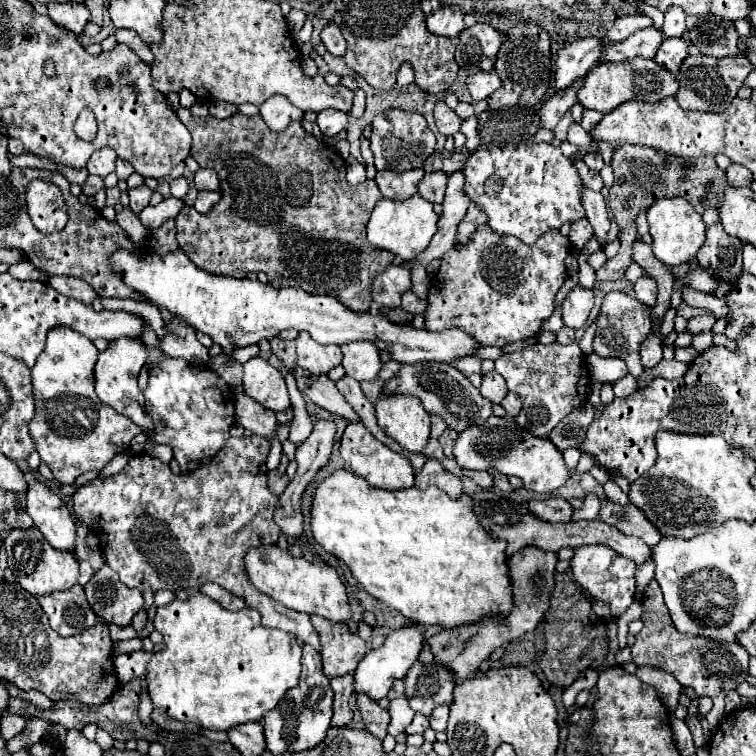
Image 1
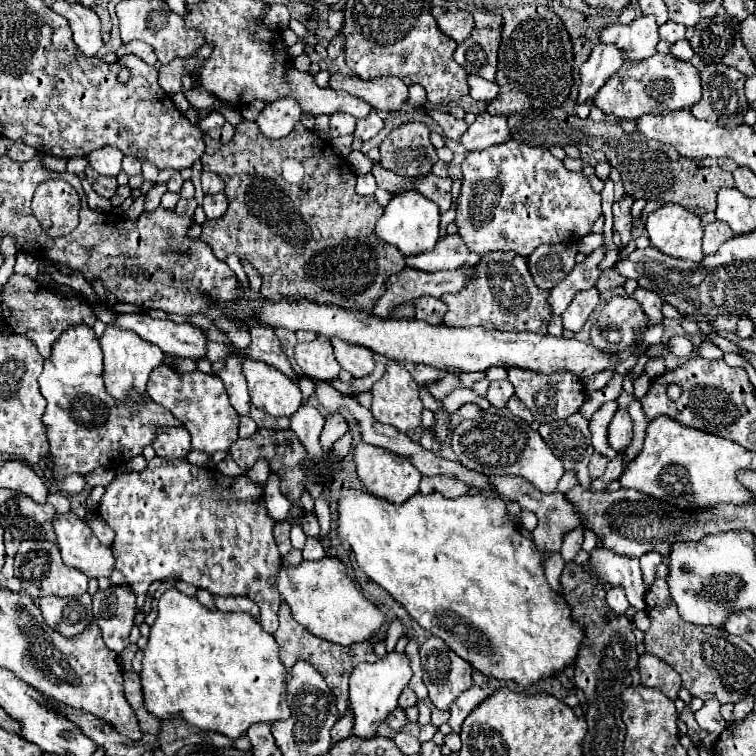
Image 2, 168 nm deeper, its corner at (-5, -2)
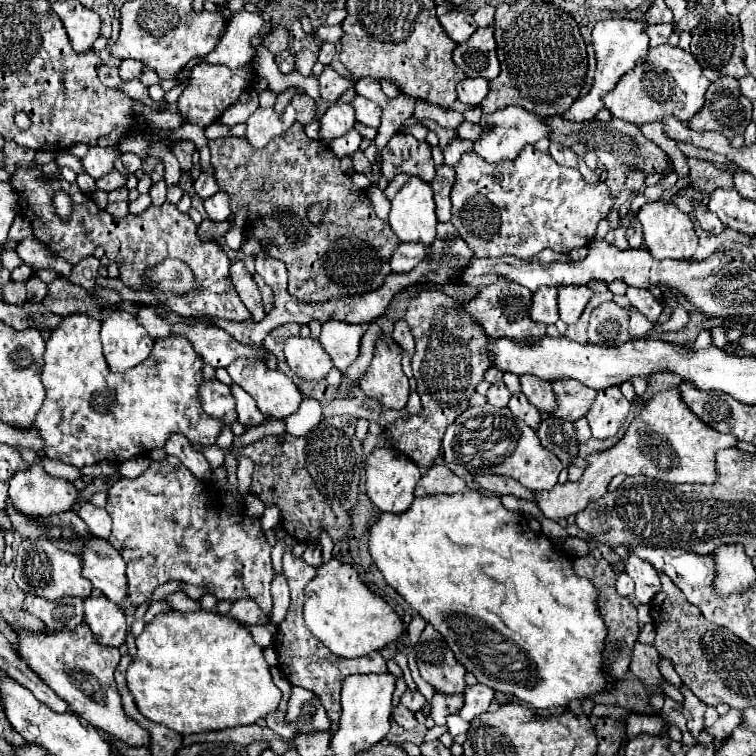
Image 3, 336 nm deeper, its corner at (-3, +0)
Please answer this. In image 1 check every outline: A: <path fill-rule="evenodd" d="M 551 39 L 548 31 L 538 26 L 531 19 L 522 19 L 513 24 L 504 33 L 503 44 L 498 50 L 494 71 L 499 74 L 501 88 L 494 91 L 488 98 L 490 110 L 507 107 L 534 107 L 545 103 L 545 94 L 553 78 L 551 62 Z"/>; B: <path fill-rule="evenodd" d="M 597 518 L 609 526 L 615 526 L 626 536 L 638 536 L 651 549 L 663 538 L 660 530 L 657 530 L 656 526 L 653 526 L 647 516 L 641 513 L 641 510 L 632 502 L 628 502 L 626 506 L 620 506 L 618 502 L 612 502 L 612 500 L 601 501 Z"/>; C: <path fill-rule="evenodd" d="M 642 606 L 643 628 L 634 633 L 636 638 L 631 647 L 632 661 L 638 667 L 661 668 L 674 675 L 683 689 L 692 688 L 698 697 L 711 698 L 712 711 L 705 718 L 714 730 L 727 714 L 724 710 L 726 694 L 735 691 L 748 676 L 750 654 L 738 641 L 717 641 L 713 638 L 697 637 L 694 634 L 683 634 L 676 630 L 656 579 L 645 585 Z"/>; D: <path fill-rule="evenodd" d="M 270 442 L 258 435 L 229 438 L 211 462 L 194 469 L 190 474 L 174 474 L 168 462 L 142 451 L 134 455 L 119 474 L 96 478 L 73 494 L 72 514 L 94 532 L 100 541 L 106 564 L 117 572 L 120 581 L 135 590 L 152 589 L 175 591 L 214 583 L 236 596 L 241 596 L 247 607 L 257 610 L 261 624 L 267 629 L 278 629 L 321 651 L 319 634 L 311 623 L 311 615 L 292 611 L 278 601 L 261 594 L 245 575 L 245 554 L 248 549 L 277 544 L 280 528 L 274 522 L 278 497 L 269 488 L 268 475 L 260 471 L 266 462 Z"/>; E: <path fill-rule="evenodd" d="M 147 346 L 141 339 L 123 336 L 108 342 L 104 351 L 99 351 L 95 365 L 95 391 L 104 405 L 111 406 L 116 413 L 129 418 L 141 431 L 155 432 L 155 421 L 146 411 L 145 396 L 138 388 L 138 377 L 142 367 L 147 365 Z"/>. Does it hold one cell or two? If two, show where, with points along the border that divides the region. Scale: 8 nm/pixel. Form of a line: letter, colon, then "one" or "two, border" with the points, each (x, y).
A: one
B: one
C: one
D: one
E: one

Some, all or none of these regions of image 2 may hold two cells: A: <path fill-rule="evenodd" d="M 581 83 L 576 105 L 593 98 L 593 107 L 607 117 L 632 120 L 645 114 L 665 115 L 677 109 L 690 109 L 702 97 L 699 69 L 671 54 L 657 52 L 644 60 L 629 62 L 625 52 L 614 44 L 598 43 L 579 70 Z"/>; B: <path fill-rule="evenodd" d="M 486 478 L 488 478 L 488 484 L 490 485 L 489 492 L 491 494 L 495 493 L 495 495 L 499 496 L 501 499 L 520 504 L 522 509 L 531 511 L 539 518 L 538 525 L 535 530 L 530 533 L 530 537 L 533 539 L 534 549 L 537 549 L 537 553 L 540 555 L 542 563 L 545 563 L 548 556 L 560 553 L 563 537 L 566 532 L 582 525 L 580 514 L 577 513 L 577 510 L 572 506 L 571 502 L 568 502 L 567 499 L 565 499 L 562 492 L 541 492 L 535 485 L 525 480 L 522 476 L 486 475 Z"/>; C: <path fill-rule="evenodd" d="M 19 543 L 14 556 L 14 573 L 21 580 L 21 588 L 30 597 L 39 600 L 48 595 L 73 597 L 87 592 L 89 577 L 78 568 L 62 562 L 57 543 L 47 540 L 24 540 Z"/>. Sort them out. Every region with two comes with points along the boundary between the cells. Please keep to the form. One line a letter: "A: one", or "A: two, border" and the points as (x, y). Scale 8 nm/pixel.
A: two, border (628, 62), (625, 62), (592, 97)
B: one
C: one

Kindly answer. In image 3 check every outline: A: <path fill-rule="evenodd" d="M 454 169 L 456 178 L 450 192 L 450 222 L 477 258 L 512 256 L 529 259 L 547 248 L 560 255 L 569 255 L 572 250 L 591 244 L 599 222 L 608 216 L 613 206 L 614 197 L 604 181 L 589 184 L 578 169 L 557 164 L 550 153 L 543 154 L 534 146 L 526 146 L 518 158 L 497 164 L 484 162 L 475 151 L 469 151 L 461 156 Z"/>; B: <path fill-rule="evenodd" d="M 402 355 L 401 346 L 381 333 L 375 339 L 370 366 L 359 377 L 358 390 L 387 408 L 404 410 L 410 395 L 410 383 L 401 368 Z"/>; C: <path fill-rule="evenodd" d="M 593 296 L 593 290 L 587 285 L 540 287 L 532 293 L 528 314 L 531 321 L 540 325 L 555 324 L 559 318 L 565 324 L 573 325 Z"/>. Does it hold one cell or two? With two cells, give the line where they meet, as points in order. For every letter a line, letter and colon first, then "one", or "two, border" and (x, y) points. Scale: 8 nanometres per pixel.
A: one
B: one
C: two, border (557, 287), (556, 302), (559, 317)

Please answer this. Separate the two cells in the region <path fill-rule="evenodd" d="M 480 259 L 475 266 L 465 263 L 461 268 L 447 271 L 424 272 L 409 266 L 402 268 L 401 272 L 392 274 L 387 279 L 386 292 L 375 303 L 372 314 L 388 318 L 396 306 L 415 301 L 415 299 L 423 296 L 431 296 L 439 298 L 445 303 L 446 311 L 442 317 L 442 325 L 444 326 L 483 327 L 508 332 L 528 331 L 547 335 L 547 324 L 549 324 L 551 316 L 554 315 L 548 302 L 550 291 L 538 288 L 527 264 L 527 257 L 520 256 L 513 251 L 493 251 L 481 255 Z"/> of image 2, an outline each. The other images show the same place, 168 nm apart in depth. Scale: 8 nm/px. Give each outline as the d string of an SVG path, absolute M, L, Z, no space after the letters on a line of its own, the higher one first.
M493 251L481 255L480 259L472 266L469 279L460 292L441 296L446 307L442 325L547 335L547 324L554 315L548 302L550 291L538 288L527 264L527 257L513 251Z
M465 263L461 268L447 271L424 272L407 266L387 279L386 292L373 307L372 314L390 317L400 304L415 301L423 296L441 299L447 293L460 292L469 279L472 266Z

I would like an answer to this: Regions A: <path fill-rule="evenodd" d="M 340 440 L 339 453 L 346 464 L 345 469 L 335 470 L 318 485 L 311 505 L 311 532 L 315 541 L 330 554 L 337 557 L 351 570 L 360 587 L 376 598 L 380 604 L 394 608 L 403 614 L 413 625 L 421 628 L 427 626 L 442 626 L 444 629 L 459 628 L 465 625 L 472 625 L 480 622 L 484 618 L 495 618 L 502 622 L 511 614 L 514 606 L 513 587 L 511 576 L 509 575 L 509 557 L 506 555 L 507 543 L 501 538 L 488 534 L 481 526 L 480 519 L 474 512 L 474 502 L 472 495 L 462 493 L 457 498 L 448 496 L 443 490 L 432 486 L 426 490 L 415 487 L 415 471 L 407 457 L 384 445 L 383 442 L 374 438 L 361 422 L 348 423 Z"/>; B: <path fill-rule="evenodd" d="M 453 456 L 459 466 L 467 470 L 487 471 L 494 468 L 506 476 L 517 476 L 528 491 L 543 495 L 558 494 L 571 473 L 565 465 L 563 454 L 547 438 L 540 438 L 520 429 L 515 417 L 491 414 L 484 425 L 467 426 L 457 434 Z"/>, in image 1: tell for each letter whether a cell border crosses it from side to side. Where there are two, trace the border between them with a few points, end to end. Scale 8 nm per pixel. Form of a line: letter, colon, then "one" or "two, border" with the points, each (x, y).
A: two, border (346, 468), (363, 477), (373, 487), (381, 487), (388, 490), (414, 487)
B: one

